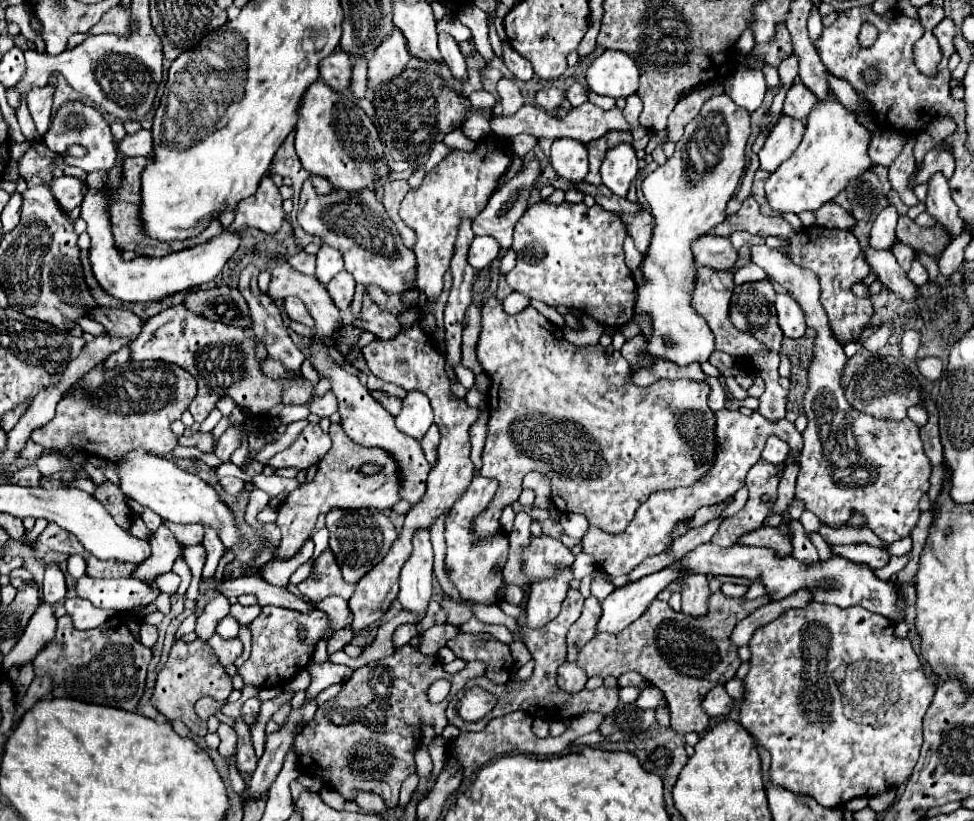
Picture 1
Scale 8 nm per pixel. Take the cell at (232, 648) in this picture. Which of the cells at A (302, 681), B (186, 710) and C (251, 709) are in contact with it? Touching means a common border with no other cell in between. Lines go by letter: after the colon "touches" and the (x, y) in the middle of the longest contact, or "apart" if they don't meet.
A: apart
B: touches (215, 653)
C: apart

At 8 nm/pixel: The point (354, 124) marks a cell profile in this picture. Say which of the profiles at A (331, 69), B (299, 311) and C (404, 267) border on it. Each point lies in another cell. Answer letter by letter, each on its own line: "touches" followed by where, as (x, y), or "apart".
A: touches (331, 87)
B: apart
C: touches (351, 191)

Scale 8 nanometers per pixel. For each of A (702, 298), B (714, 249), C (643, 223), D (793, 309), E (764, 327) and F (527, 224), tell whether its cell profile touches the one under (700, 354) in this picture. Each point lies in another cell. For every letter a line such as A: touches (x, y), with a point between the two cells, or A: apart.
A: touches (698, 312)
B: touches (692, 250)
C: touches (652, 230)
D: apart
E: apart
F: touches (635, 300)

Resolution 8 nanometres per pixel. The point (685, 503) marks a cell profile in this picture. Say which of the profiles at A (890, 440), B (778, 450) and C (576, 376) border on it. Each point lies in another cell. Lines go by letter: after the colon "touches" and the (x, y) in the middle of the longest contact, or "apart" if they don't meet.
A: touches (802, 448)
B: touches (780, 439)
C: touches (667, 489)

